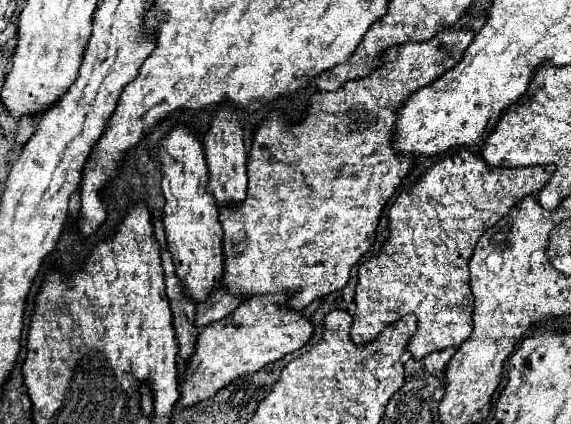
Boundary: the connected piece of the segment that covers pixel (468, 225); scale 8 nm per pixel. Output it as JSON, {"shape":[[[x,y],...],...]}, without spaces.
{"shape":[[[462,149],[424,171],[408,191],[402,189],[392,207],[388,209],[390,237],[386,239],[382,251],[376,257],[364,261],[358,269],[358,285],[354,297],[356,311],[354,323],[350,327],[352,341],[356,345],[370,343],[386,325],[398,321],[406,313],[414,313],[418,317],[418,325],[408,349],[414,359],[422,359],[432,351],[442,351],[446,347],[458,347],[472,333],[474,297],[470,291],[468,261],[480,235],[502,215],[506,215],[510,207],[522,197],[538,193],[552,177],[554,169],[554,165],[520,169],[490,167],[478,155]]]}

